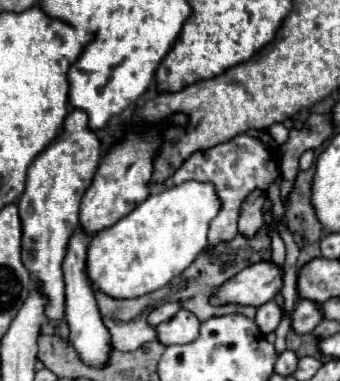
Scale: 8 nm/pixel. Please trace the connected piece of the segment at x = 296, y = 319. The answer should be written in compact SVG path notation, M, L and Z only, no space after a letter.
M301 300L297 310L293 310L293 328L297 334L305 334L315 330L323 320L323 312L319 312L319 306L311 300Z

